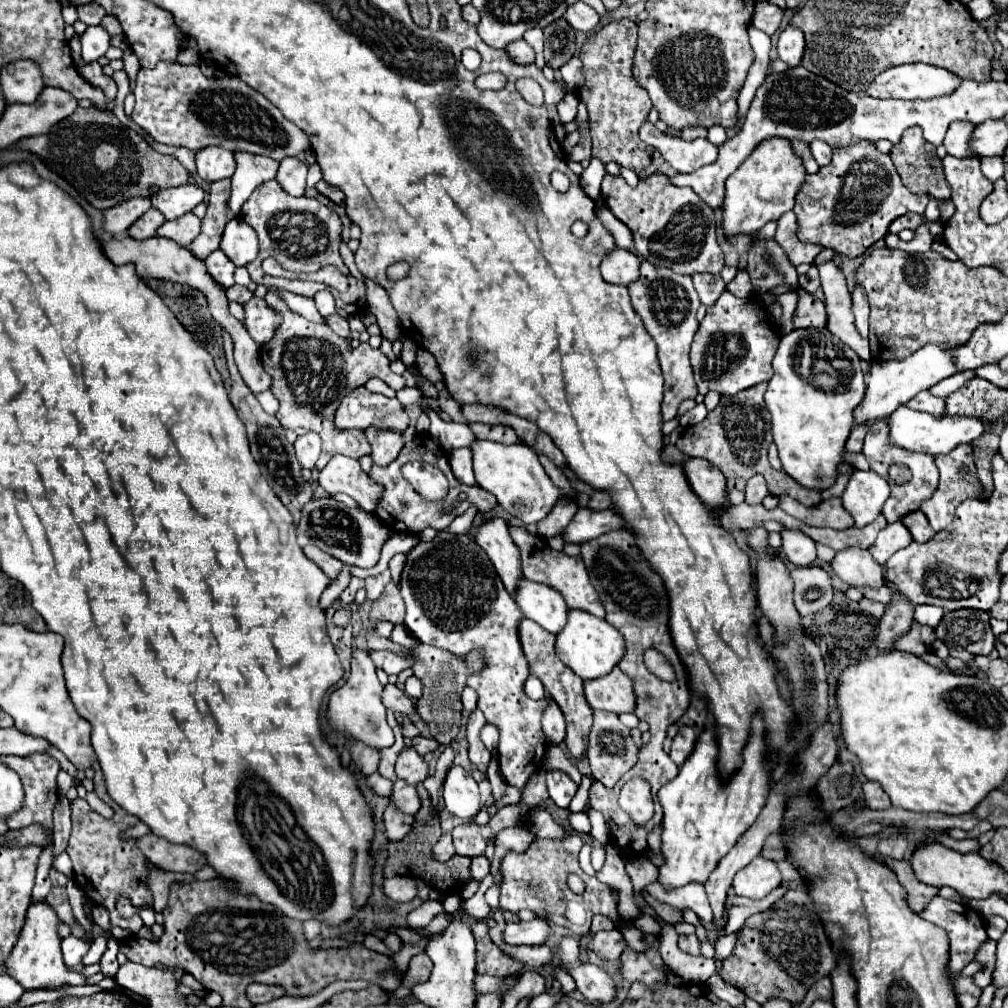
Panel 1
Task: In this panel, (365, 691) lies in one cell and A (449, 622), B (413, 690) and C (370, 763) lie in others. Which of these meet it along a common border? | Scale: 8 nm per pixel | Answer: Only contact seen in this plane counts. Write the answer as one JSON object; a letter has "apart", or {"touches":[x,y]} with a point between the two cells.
{"A":"apart","B":"apart","C":{"touches":[367,744]}}

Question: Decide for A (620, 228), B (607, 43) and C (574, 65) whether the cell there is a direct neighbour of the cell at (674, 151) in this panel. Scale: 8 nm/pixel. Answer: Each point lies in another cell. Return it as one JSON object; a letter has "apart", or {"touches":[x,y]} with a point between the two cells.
{"A":"apart","B":{"touches":[641,139]},"C":"apart"}

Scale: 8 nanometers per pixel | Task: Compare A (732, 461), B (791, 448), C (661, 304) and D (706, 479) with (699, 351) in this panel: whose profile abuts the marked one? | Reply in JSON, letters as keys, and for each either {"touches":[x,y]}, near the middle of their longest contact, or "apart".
{"A":{"touches":[744,389]},"B":{"touches":[771,365]},"C":{"touches":[690,359]},"D":"apart"}

